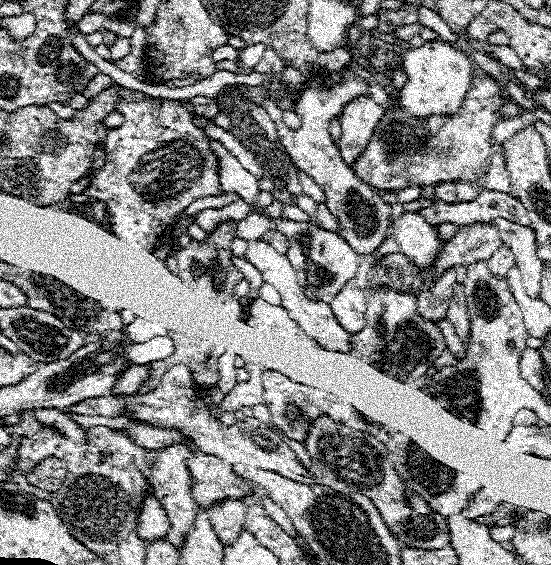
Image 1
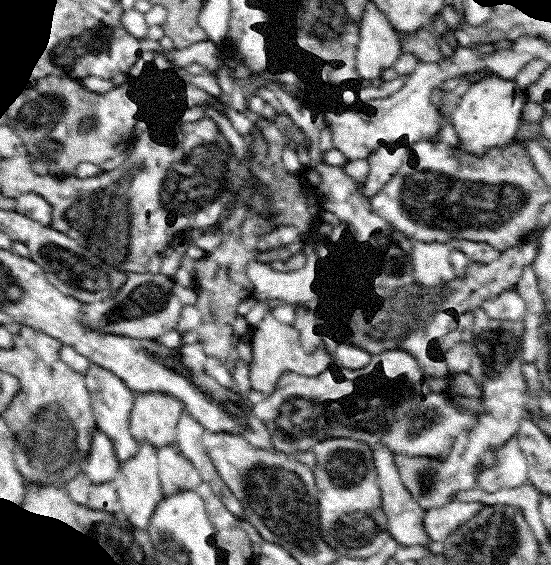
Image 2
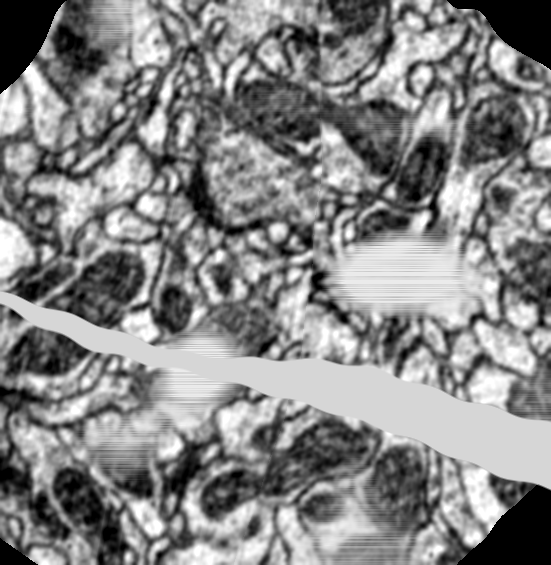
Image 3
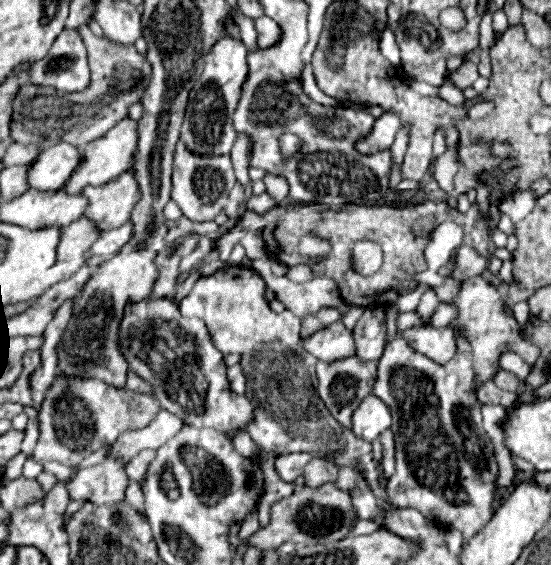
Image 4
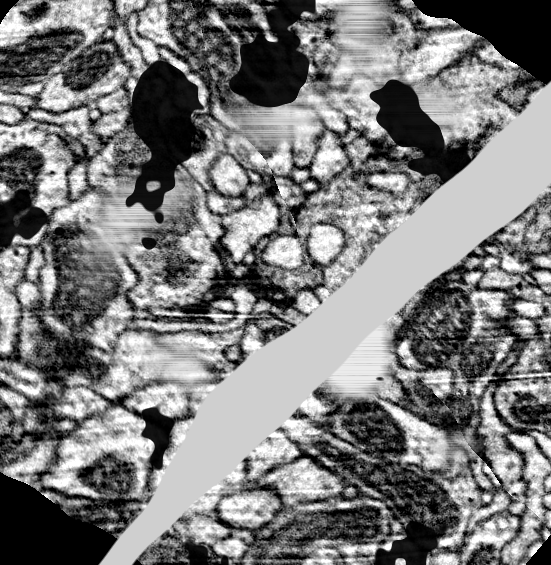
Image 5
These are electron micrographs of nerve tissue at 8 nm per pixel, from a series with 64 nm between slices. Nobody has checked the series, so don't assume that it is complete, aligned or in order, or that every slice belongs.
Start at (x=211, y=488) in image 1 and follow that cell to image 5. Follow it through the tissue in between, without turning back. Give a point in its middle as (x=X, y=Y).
(x=265, y=448)

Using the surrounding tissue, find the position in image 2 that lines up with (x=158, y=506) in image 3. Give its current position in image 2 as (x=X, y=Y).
(x=495, y=388)

